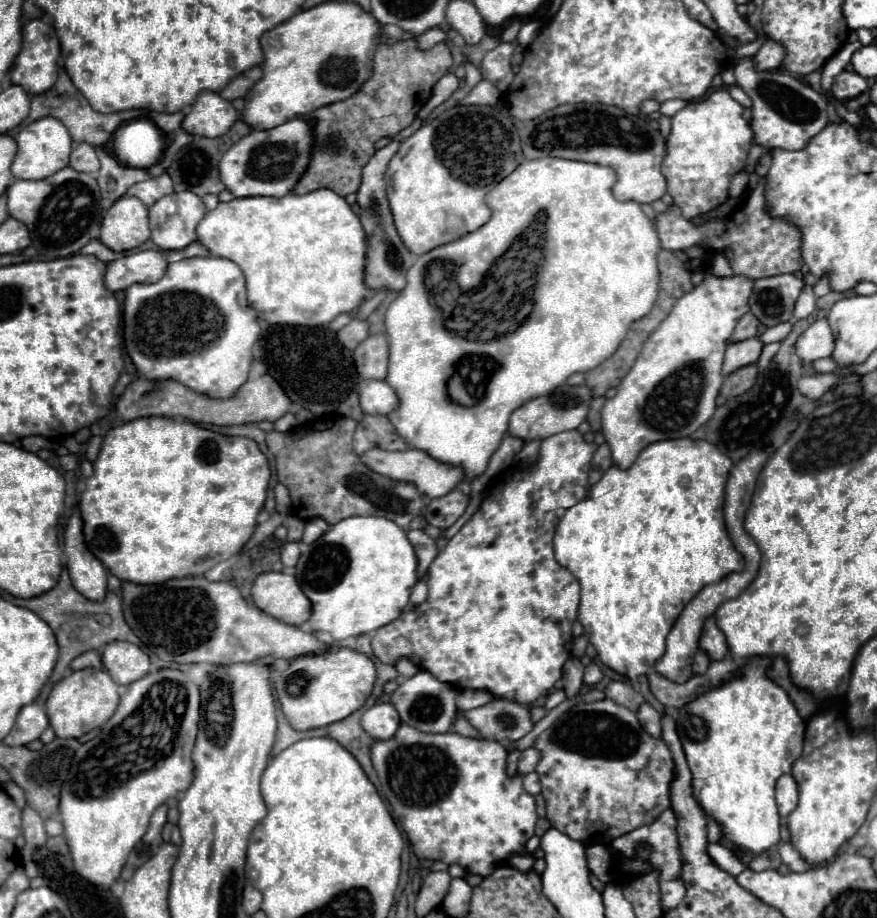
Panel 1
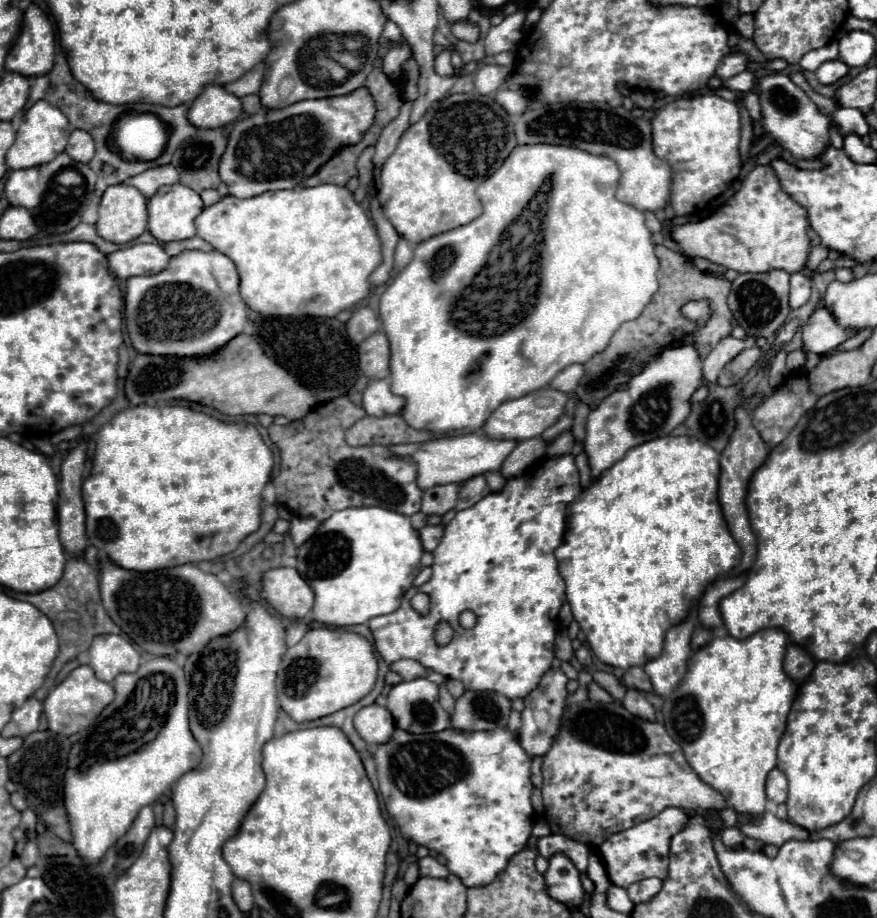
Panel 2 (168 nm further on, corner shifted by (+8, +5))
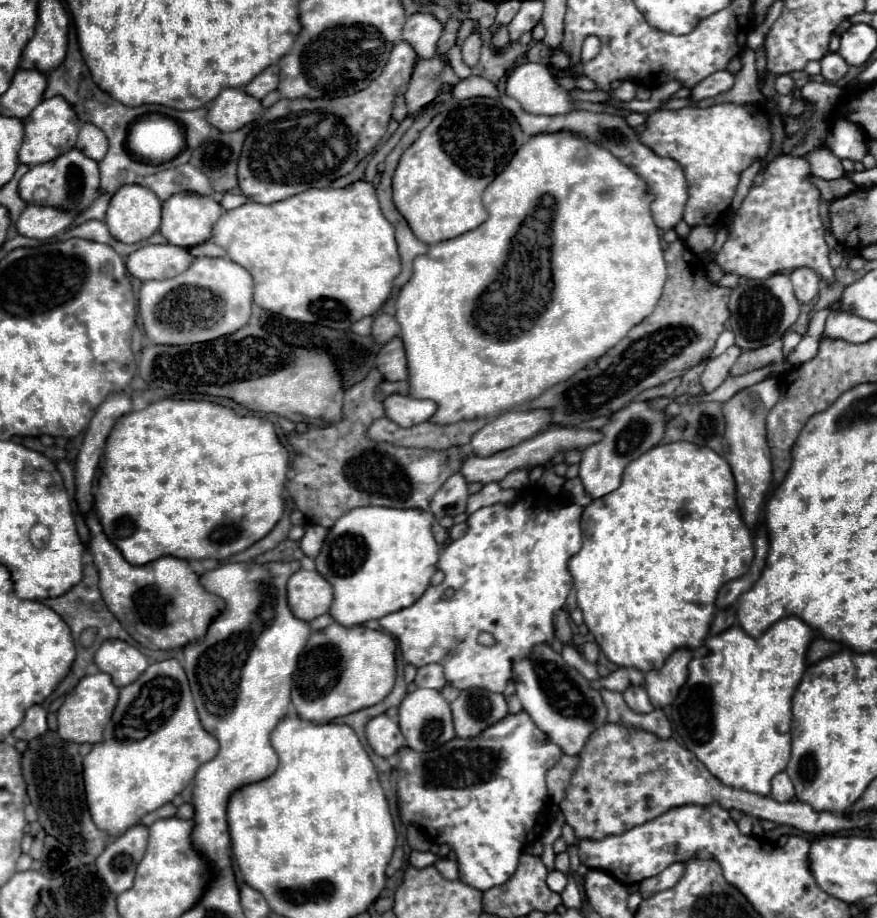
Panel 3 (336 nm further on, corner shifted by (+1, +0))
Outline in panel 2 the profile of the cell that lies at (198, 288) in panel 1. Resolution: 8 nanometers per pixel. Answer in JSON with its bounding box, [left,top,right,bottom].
[126,250,246,356]

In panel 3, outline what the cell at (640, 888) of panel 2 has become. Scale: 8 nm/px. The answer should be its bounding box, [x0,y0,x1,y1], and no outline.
[639,863,685,899]

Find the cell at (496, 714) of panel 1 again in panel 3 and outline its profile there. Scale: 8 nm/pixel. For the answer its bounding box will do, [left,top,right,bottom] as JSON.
[451,689,509,737]

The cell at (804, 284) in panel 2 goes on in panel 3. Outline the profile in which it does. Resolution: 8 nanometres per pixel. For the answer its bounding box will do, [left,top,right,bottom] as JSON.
[789,269,819,303]

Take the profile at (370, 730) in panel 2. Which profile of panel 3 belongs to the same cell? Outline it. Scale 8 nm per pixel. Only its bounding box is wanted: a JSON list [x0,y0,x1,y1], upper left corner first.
[365,713,405,757]

